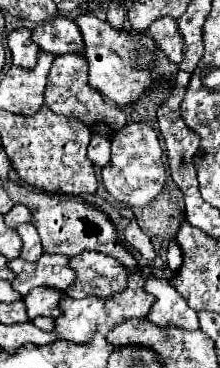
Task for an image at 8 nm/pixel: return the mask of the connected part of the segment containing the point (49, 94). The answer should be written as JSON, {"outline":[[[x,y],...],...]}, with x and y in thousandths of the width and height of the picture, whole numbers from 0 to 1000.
{"outline":[[[282,147],[255,152],[227,201],[218,228],[200,250],[200,277],[245,299],[245,310],[282,315],[355,315],[427,364],[527,364],[555,342],[573,342],[573,304],[545,288],[509,288],[491,266],[464,266],[409,228],[400,228],[400,174],[391,158],[364,147]]]}

